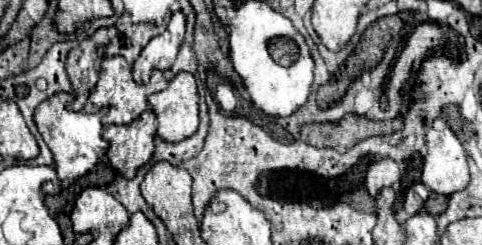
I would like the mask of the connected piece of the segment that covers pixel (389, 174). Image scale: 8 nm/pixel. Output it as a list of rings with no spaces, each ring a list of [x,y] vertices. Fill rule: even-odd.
[[[381,159],[381,161],[373,161],[367,169],[365,175],[365,187],[369,191],[369,195],[377,195],[381,187],[391,187],[401,179],[401,171],[399,165],[393,159]]]

